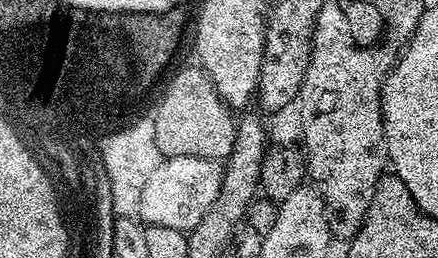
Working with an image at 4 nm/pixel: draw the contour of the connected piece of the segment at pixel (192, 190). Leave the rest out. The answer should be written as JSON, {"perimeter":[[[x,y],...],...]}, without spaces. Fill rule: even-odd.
{"perimeter":[[[169,156],[156,169],[152,170],[142,186],[141,200],[138,205],[139,219],[145,225],[170,226],[185,234],[192,231],[202,214],[214,206],[214,198],[220,193],[220,174],[222,168],[217,161]]]}

